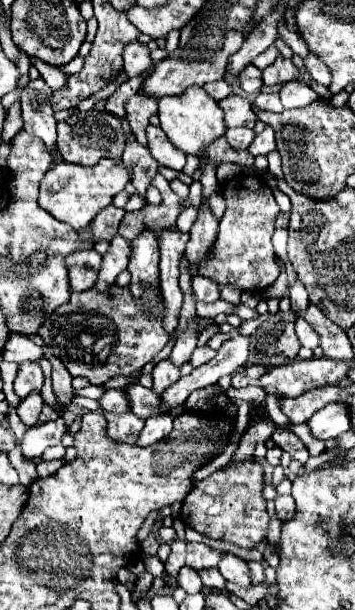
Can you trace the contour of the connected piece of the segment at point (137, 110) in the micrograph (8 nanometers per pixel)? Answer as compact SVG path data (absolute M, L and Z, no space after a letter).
M142 90L138 94L134 94L132 98L128 98L128 102L126 102L126 118L140 144L146 144L146 126L150 124L148 122L150 116L156 114L156 106L158 106L158 102L154 98L142 94Z

